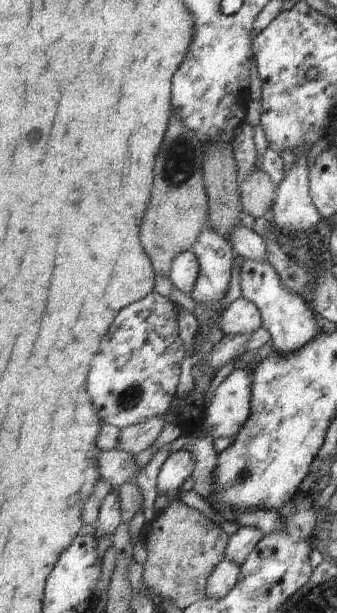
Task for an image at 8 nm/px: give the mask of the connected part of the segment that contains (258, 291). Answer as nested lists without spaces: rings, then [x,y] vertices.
[[[244,259],[239,269],[240,296],[252,302],[260,312],[260,324],[270,336],[269,352],[288,355],[307,345],[320,330],[311,310],[305,305],[307,299],[290,293],[279,279],[273,267],[265,261]]]

